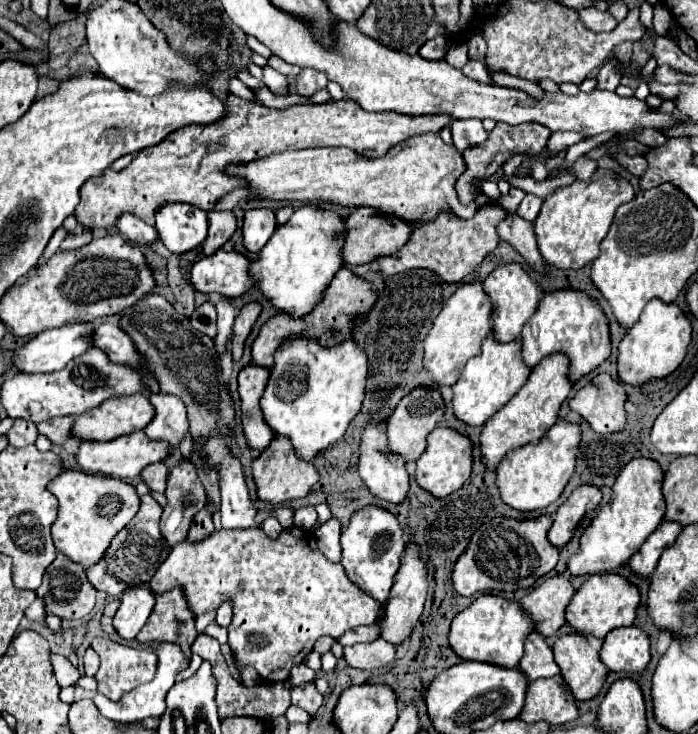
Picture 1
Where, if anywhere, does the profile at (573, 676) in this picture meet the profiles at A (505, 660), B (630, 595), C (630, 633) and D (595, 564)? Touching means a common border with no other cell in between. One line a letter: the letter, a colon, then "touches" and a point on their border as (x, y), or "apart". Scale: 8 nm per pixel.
A: apart
B: touches (588, 634)
C: touches (600, 658)
D: apart

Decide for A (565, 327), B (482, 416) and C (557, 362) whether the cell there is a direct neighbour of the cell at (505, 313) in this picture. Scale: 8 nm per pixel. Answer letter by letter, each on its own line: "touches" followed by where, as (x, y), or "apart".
A: touches (530, 316)
B: touches (502, 342)
C: apart

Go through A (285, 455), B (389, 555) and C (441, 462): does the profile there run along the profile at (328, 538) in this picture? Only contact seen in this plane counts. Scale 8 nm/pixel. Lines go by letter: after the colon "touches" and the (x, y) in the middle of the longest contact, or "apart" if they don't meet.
A: apart
B: touches (340, 546)
C: apart

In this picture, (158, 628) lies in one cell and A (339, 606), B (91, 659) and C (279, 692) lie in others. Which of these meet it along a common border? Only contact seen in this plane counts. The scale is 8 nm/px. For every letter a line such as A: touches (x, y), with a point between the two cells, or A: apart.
A: touches (184, 598)
B: apart
C: touches (193, 641)

